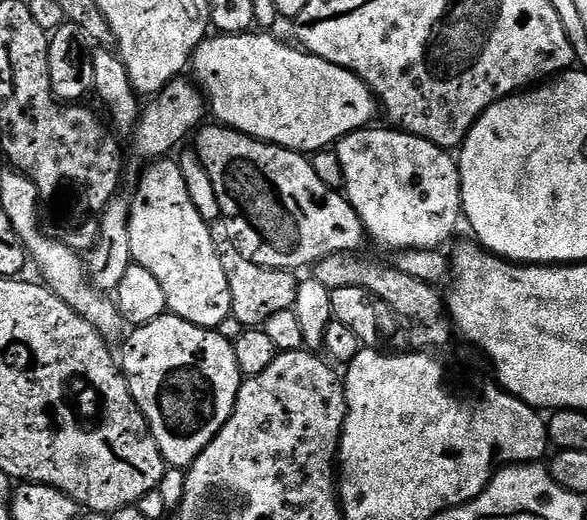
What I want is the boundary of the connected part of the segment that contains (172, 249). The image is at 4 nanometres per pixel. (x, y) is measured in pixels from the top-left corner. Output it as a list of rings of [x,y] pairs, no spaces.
[[[158,159],[147,165],[150,166],[143,171],[138,181],[134,201],[132,197],[129,202],[128,243],[131,262],[156,275],[164,291],[166,308],[173,316],[205,329],[217,330],[223,319],[231,316],[232,295],[228,291],[228,275],[224,275],[224,267],[220,263],[216,237],[210,234],[211,226],[200,215],[200,211],[192,207],[192,198],[188,195],[188,187],[177,160]]]

